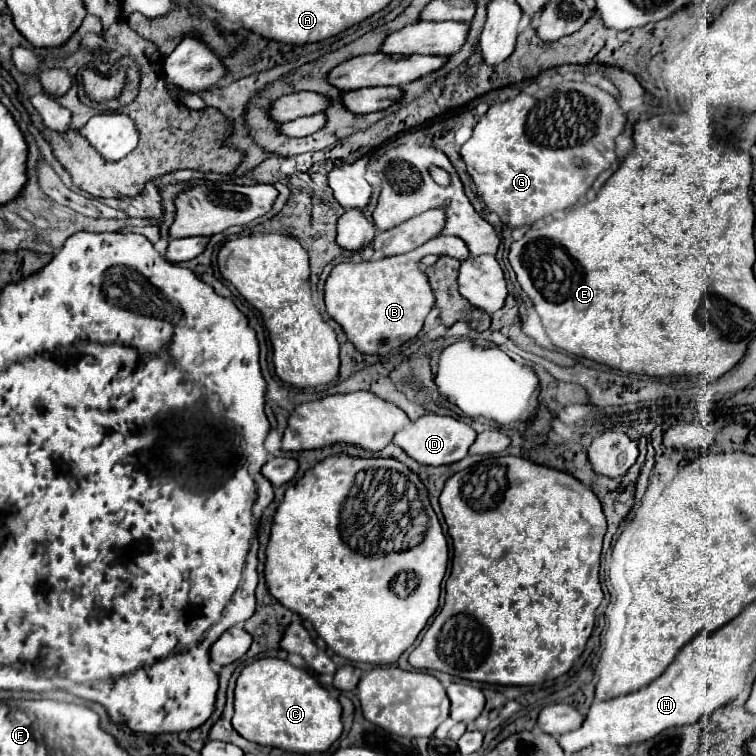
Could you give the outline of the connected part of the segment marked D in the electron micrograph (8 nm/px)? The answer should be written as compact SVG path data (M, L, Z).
M429 413L429 415L419 417L409 427L401 429L393 437L393 443L399 445L417 463L439 467L439 465L451 465L455 461L461 461L469 453L469 447L473 445L475 437L477 437L477 433L469 425L465 425L463 421L453 419L453 417L445 417L445 415Z

